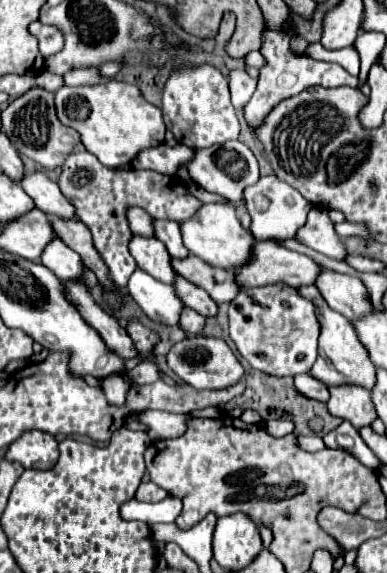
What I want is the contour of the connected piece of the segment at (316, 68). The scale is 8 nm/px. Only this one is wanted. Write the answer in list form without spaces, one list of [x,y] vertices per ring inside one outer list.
[[[264,29],[264,41],[262,41],[260,53],[266,59],[266,63],[264,63],[264,67],[260,67],[258,87],[256,87],[252,99],[244,105],[244,117],[246,117],[246,123],[248,123],[248,127],[250,127],[252,133],[262,125],[262,121],[266,119],[266,115],[270,113],[270,109],[274,109],[274,105],[278,105],[280,101],[290,99],[290,97],[302,93],[308,87],[340,87],[340,85],[358,87],[358,77],[352,77],[338,63],[314,61],[308,55],[294,53],[290,49],[290,35],[286,31]]]

